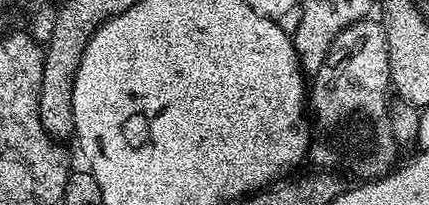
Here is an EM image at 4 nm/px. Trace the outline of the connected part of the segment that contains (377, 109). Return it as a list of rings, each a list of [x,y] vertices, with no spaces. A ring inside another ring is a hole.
[[[370,19],[366,33],[370,35],[362,47],[344,53],[344,57],[336,63],[324,63],[324,67],[313,74],[312,125],[317,133],[308,155],[311,162],[322,165],[318,167],[330,169],[346,163],[347,171],[355,173],[358,179],[374,181],[395,168],[400,145],[392,135],[390,122],[392,86],[388,39],[383,22]]]

